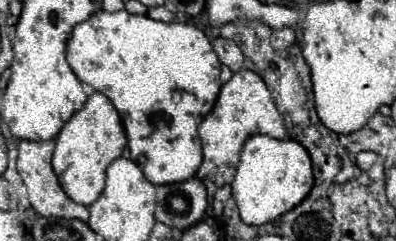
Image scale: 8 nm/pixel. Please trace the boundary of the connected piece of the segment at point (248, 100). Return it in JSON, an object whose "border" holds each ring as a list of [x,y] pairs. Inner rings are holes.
{"border":[[[241,68],[241,72],[235,72],[233,78],[227,84],[223,84],[213,110],[205,114],[199,124],[199,136],[203,142],[203,164],[197,170],[197,178],[201,178],[207,184],[209,198],[213,198],[213,192],[219,186],[231,182],[239,164],[243,142],[255,130],[273,138],[285,138],[285,126],[267,84],[261,80],[261,76],[257,76],[257,72]]]}

